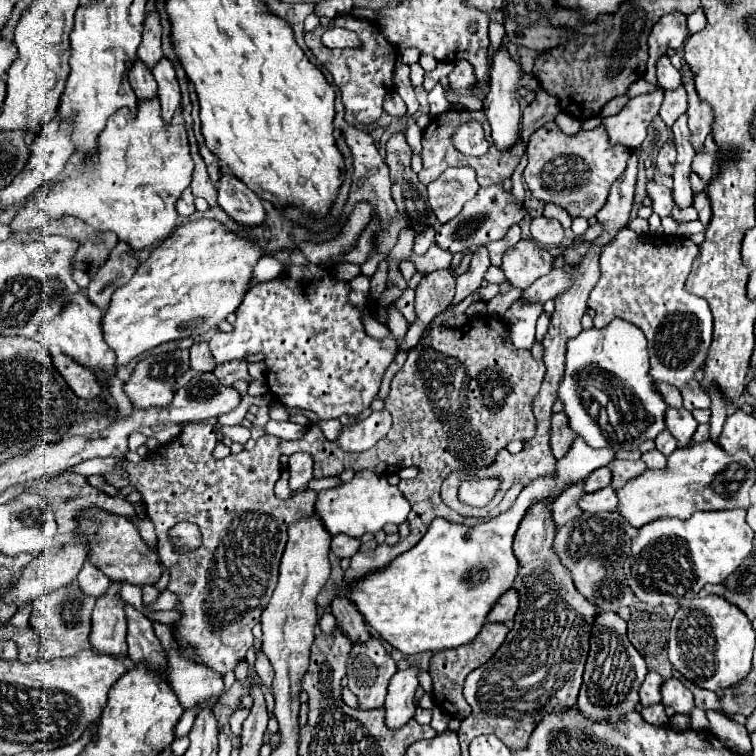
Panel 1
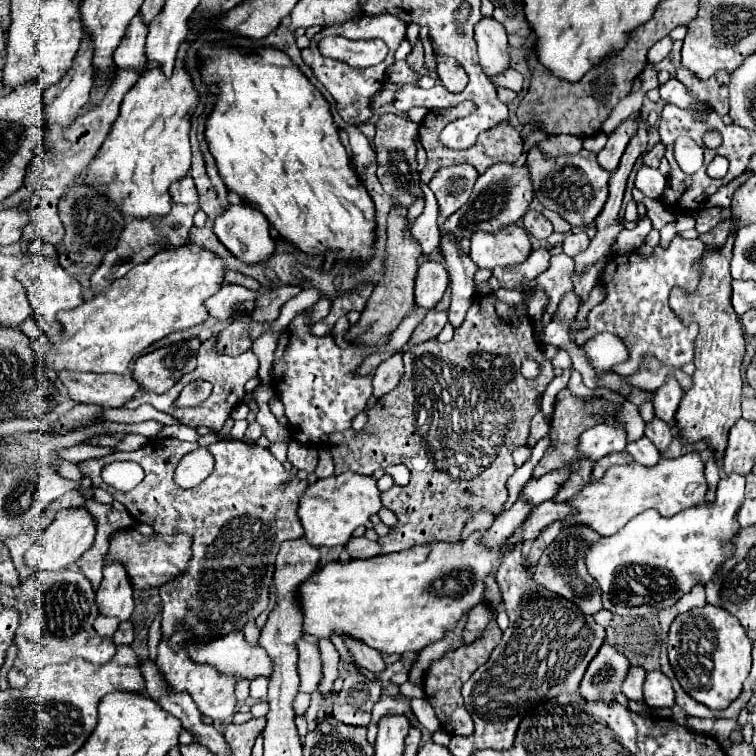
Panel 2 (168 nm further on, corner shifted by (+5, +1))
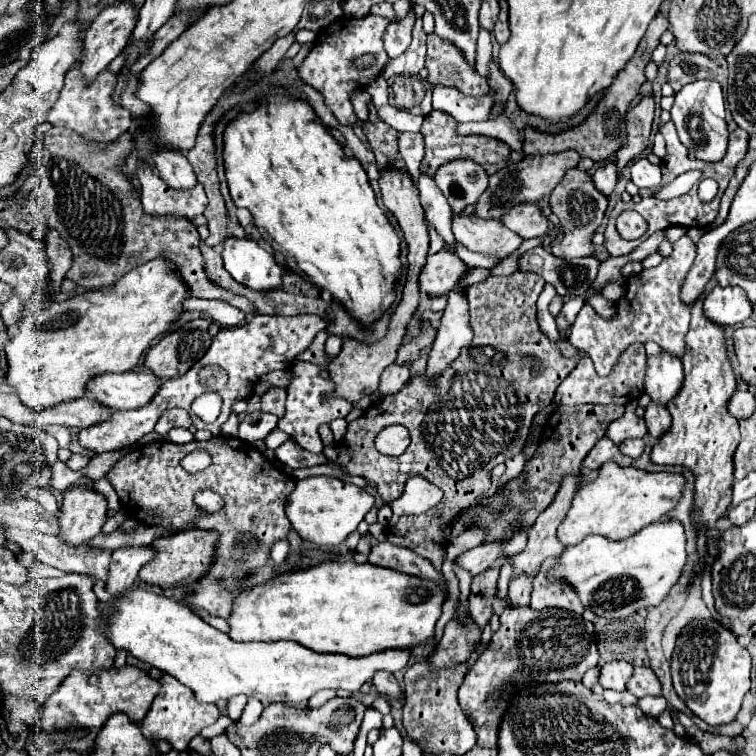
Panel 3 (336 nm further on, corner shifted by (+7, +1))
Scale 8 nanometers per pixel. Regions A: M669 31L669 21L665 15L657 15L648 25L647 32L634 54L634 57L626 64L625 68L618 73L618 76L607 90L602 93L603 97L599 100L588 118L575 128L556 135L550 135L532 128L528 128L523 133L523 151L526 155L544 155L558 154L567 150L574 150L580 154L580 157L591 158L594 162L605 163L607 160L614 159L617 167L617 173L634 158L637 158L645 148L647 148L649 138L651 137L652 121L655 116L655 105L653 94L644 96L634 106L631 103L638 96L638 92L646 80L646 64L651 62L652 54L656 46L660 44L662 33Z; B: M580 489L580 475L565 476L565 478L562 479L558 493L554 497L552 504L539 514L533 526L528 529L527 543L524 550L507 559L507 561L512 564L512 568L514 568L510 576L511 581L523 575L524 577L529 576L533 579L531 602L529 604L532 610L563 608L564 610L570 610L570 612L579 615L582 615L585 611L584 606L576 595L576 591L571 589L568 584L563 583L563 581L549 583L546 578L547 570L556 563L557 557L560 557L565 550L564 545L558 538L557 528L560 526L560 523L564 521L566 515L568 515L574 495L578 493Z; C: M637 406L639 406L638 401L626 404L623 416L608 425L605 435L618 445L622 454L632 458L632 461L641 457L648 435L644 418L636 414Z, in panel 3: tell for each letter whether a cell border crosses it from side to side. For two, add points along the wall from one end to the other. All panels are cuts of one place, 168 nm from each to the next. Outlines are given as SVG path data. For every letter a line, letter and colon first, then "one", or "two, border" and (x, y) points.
A: two, border (630, 108), (624, 118), (626, 140), (617, 150), (614, 158)
B: two, border (556, 557), (548, 557), (532, 578)
C: two, border (645, 439), (626, 438), (619, 445)

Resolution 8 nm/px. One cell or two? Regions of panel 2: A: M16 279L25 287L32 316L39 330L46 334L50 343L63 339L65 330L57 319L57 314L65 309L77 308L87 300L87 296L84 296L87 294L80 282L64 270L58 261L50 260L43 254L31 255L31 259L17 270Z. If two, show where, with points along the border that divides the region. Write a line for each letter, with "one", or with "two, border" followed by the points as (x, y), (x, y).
A: one

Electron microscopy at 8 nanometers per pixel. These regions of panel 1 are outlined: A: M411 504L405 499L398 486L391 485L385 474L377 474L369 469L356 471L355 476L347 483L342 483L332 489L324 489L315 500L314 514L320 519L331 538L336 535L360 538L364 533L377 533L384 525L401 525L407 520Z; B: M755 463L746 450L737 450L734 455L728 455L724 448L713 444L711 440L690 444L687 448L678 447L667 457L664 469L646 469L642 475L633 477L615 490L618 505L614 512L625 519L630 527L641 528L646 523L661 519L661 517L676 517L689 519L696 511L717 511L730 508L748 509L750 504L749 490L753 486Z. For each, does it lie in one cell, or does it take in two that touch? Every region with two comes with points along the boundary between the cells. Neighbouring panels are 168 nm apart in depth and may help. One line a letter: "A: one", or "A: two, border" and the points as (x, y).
A: one
B: one

